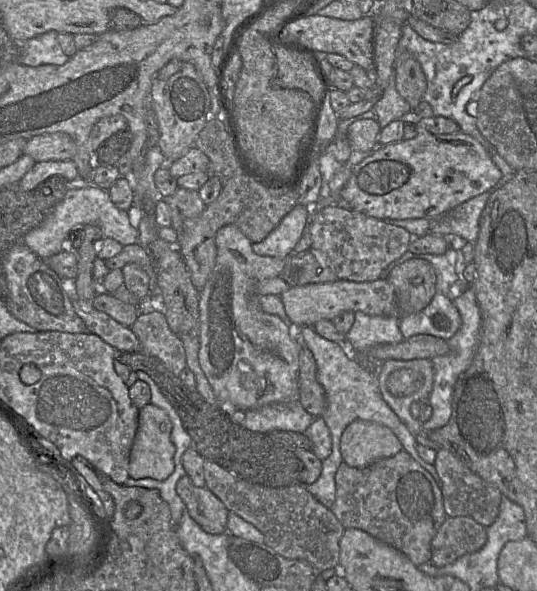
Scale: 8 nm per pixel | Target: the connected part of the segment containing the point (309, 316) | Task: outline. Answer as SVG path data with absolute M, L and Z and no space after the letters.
M387 279L361 283L336 280L330 283L290 287L280 295L280 299L290 323L295 327L312 327L319 320L331 321L346 311L361 311L370 316L398 315L394 288Z

